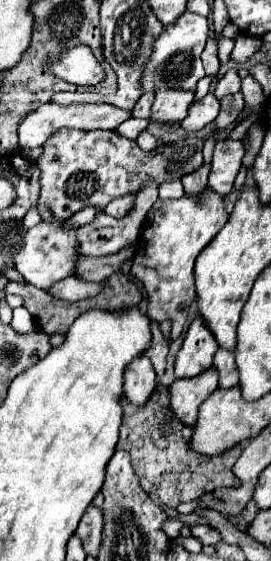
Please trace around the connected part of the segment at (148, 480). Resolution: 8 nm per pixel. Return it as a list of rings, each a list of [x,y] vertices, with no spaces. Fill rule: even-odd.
[[[159,386],[145,406],[137,408],[127,398],[121,402],[123,406],[123,424],[121,424],[121,436],[117,448],[123,448],[131,454],[131,466],[135,474],[139,476],[141,486],[155,494],[165,506],[175,508],[179,502],[191,502],[197,500],[201,494],[217,490],[217,488],[235,488],[239,486],[239,478],[231,472],[235,460],[239,458],[243,446],[235,446],[223,456],[209,458],[203,454],[197,454],[191,450],[189,440],[193,434],[193,428],[181,424],[175,420],[171,408],[169,408],[169,390]]]

